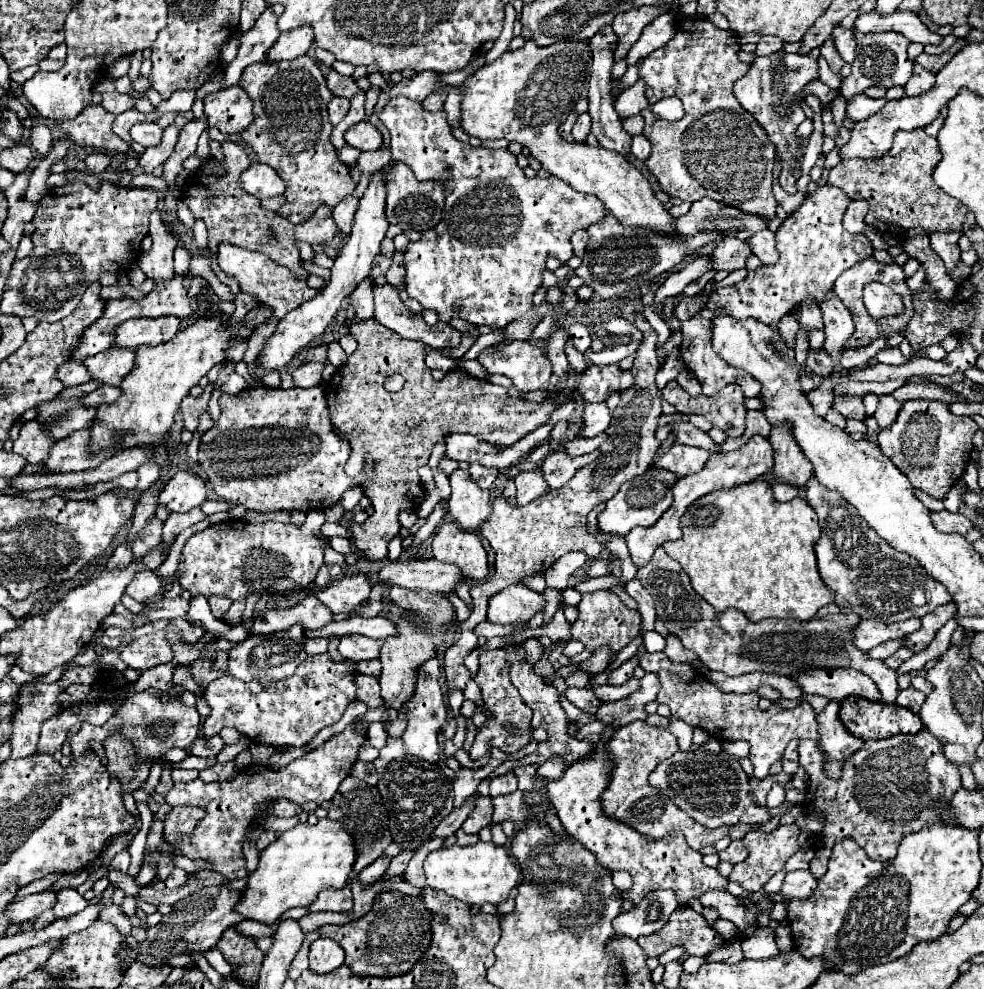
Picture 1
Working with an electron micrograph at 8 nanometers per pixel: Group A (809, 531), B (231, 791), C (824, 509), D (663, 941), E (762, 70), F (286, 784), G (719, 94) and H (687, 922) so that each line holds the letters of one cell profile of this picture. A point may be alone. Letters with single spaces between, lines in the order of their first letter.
A
B F
C
D H
E
G

